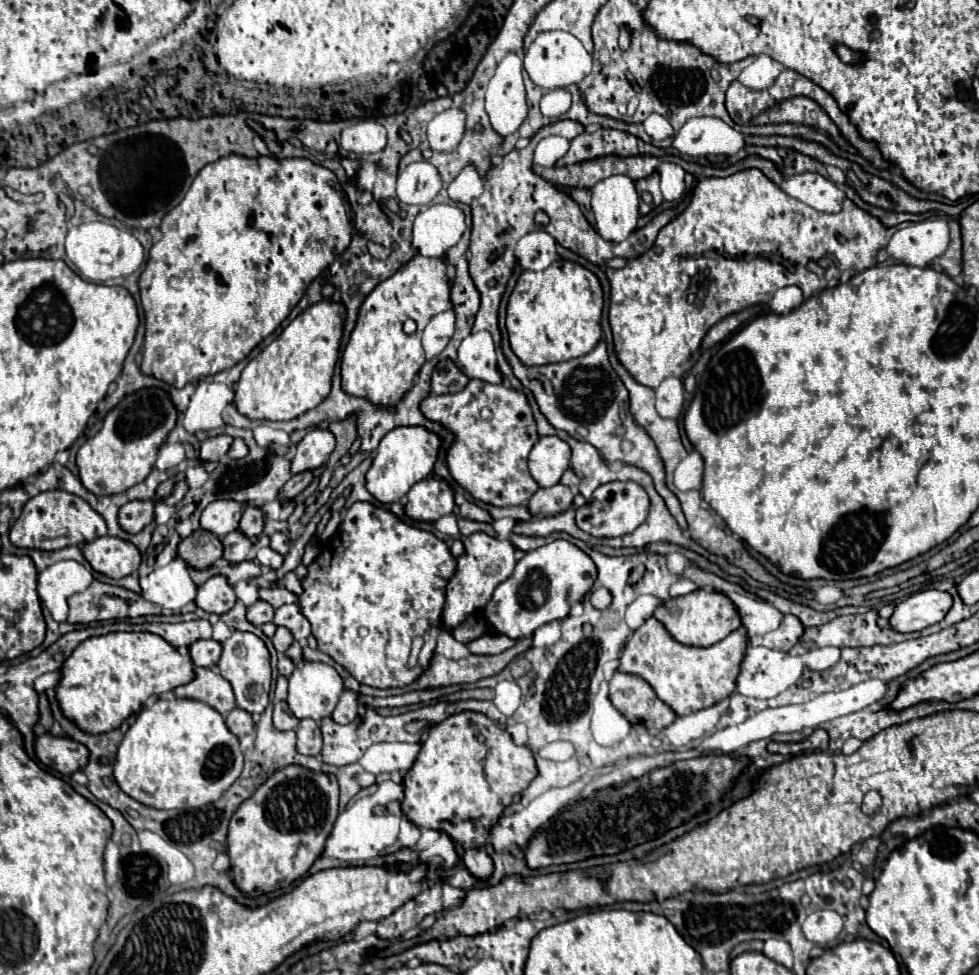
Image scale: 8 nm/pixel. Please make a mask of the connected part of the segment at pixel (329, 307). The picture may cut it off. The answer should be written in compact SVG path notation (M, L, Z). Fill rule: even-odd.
M318 301L310 305L304 313L300 313L268 347L262 349L262 353L254 359L248 361L244 367L240 381L234 385L234 405L238 411L250 419L270 419L270 421L288 421L296 419L298 415L314 409L320 405L332 387L332 375L334 367L338 363L338 353L340 353L340 341L342 341L342 325L344 325L344 315L338 313L346 311L342 303L338 301Z

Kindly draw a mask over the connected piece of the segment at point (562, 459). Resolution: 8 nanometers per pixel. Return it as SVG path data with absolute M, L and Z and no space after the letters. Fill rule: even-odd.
M540 437L528 455L528 469L540 487L550 487L560 481L570 467L570 445L556 437Z

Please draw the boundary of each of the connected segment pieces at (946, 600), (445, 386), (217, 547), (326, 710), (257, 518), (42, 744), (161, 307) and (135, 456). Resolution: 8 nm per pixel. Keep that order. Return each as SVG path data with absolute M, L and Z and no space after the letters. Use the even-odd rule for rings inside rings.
M938 589L918 591L896 605L894 615L890 617L890 625L900 633L922 631L924 627L942 621L950 607L952 607L950 593Z
M442 359L432 373L432 391L438 395L456 393L458 389L464 389L468 385L468 381L470 379L456 367L454 361Z
M198 529L180 543L178 555L196 569L208 569L224 555L224 547L216 535Z
M314 661L300 663L288 681L288 705L298 719L310 717L322 721L324 717L330 717L344 691L338 671Z
M246 505L240 529L248 537L258 537L262 533L262 529L264 529L264 513L262 513L262 509L254 507L254 505Z
M46 733L36 739L36 755L46 767L62 775L72 775L86 767L90 753L82 743L70 737L54 737Z
M226 155L214 163L208 163L198 177L194 179L190 191L186 193L186 197L180 201L180 205L176 205L164 219L160 225L162 231L162 239L158 243L152 245L150 249L150 257L146 261L146 267L140 275L140 297L142 297L142 307L146 313L146 339L144 339L144 359L142 359L142 371L146 375L154 375L156 379L162 379L174 387L184 387L190 381L198 381L206 375L214 375L220 373L232 365L236 365L238 361L246 359L248 353L262 341L266 339L270 333L274 333L274 329L290 315L290 305L294 307L300 297L304 295L306 287L350 245L352 239L352 229L354 229L354 211L346 199L346 193L338 181L338 177L318 165L312 163L310 159L298 159L298 157L290 157L290 159L276 159L276 157L242 157L242 155Z
M146 387L126 395L104 417L102 429L90 437L78 451L76 463L80 469L80 481L98 495L112 495L142 483L158 459L158 449L166 441L168 433L178 421L178 409L174 407L170 393L160 387Z

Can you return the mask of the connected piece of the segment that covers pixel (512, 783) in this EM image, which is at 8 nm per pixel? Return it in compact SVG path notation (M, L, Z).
M462 711L450 715L446 721L434 725L430 729L428 739L422 743L422 749L412 765L412 769L404 777L404 801L402 811L404 815L416 823L418 827L440 829L446 831L454 841L458 841L464 849L462 863L466 869L480 881L486 881L494 873L492 859L486 855L486 837L490 833L492 823L502 817L504 809L512 803L514 795L522 793L530 781L538 775L536 759L530 747L516 745L510 733L476 711Z

